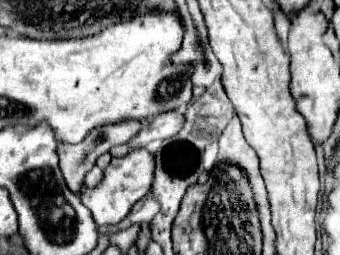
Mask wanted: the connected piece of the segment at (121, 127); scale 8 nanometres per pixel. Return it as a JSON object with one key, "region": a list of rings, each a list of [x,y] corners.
{"region":[[[126,119],[124,123],[96,127],[96,131],[90,131],[78,145],[58,143],[60,171],[68,189],[72,189],[74,195],[80,195],[80,191],[84,189],[84,177],[96,165],[96,159],[102,153],[110,151],[114,145],[128,143],[128,139],[132,139],[132,135],[140,131],[140,127],[142,123],[136,123],[136,119]]]}

